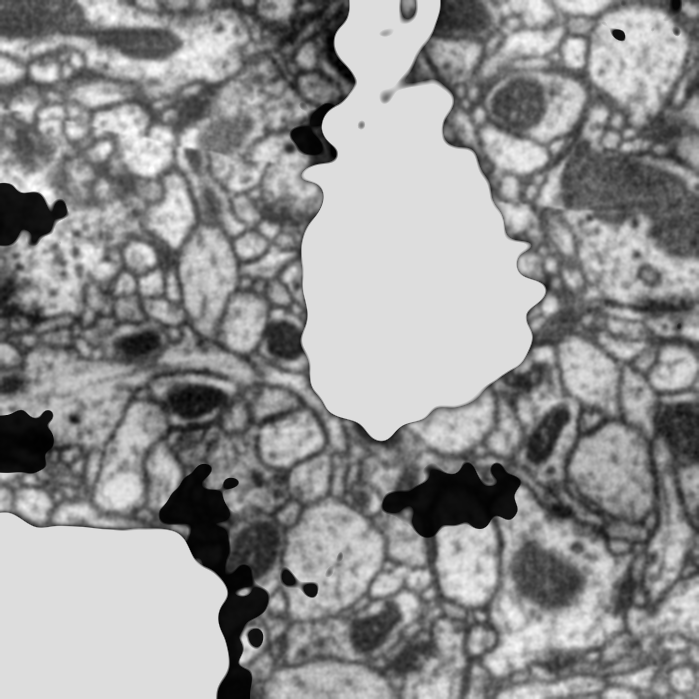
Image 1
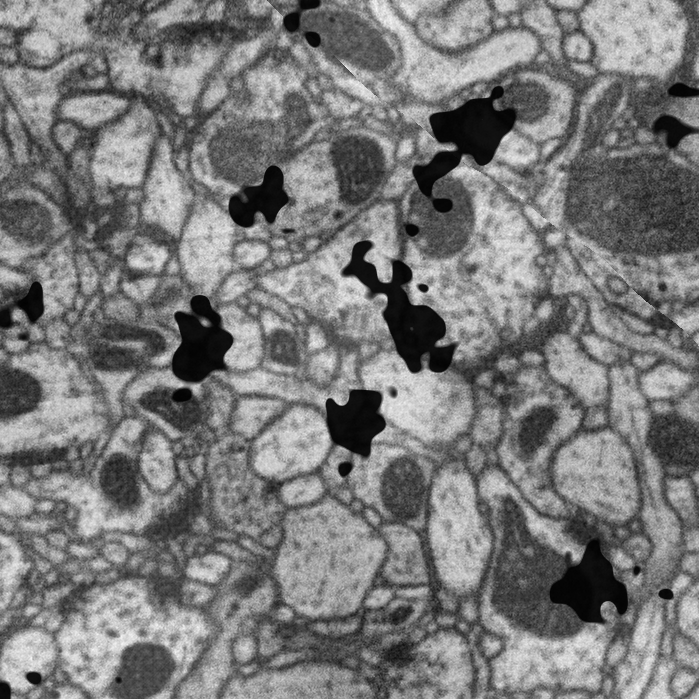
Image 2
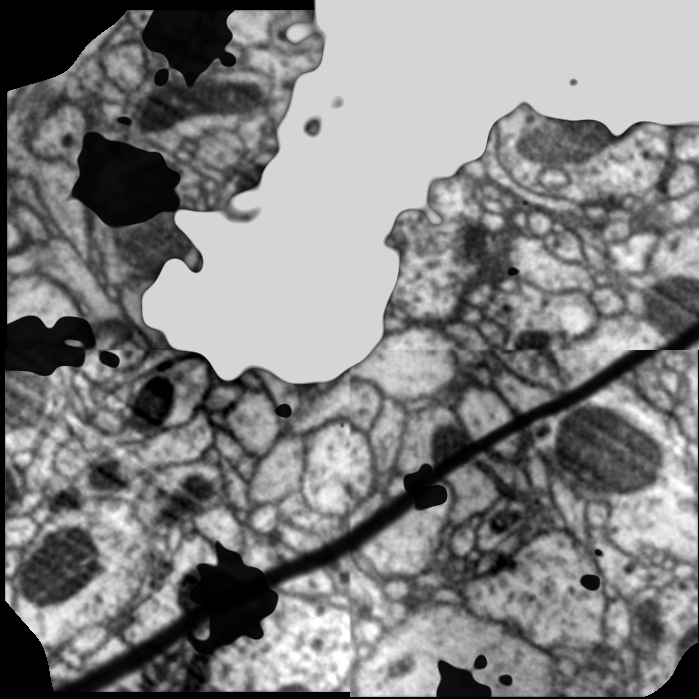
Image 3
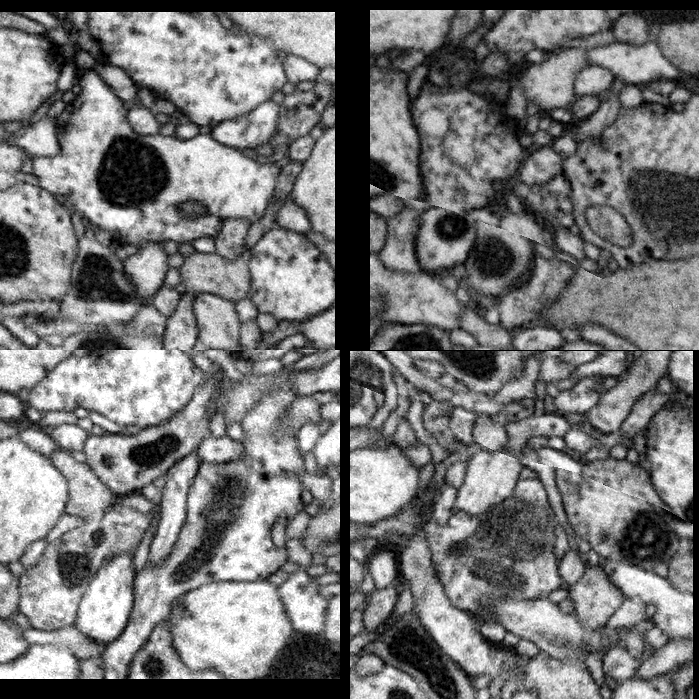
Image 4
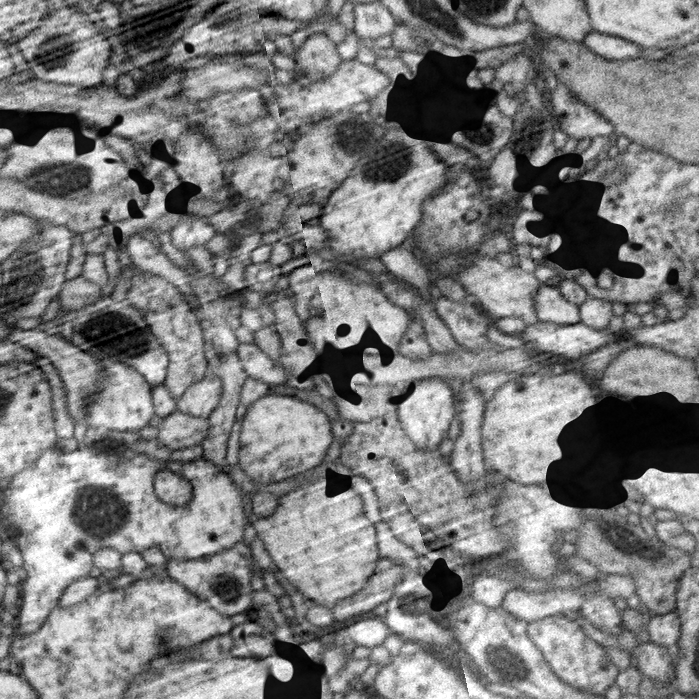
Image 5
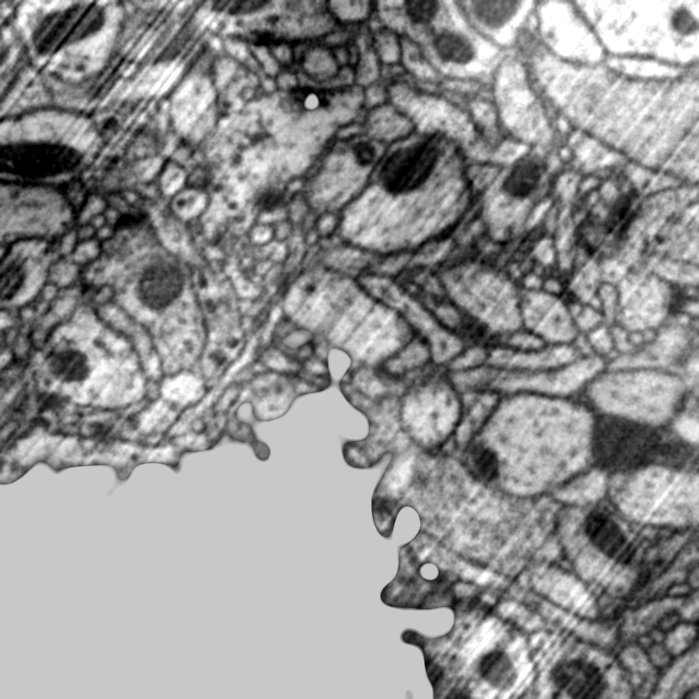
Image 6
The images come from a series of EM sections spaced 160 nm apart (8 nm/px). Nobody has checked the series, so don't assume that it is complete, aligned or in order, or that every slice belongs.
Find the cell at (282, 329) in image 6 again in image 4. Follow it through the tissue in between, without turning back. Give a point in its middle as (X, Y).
(651, 363)

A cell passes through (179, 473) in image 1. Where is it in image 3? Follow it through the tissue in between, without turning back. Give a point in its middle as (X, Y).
(219, 525)

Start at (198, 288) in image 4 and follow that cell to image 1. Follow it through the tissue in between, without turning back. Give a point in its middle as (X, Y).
(272, 402)

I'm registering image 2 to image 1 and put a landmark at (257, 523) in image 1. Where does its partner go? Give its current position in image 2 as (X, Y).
(255, 532)

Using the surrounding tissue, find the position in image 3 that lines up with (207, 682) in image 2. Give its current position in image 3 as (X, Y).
(352, 686)

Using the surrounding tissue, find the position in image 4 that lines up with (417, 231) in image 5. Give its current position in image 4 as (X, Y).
(430, 129)

